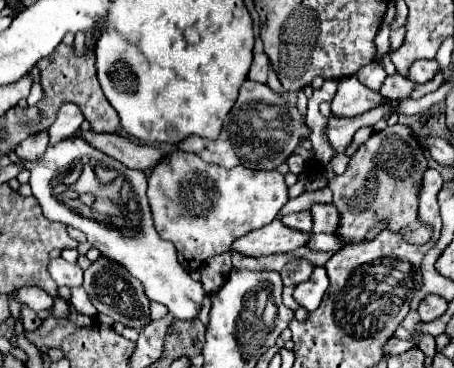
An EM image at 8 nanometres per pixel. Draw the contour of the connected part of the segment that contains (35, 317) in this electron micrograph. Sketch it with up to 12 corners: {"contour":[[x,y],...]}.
{"contour":[[23,308],[23,326],[33,332],[41,316],[31,308]]}

